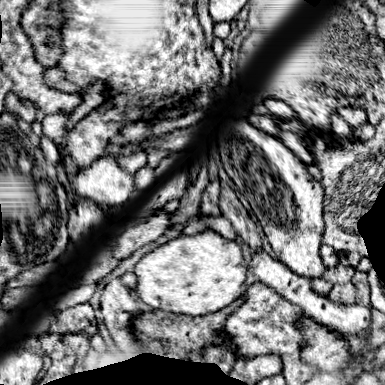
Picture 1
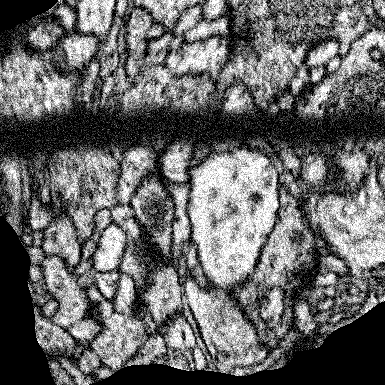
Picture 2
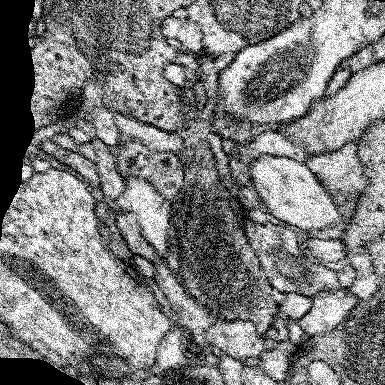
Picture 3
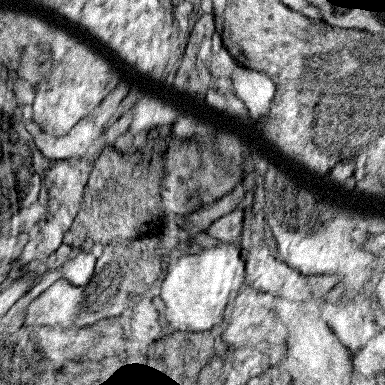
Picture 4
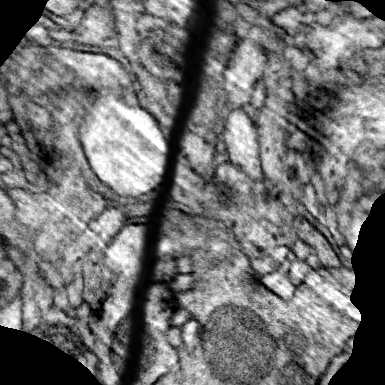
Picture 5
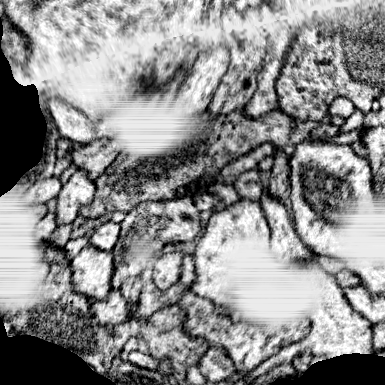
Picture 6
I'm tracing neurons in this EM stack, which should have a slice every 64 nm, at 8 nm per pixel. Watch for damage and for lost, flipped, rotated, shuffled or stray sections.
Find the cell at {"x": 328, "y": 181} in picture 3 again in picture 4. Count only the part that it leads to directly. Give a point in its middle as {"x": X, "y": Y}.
{"x": 250, "y": 322}

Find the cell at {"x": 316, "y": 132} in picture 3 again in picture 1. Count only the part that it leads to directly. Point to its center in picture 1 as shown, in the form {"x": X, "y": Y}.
{"x": 324, "y": 349}

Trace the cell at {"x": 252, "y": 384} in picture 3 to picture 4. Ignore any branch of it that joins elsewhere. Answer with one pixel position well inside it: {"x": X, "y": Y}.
{"x": 2, "y": 249}

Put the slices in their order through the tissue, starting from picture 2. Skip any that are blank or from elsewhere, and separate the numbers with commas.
2, 5, 1, 4, 6, 3

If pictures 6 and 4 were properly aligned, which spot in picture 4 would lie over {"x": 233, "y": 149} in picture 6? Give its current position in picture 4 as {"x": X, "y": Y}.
{"x": 210, "y": 188}

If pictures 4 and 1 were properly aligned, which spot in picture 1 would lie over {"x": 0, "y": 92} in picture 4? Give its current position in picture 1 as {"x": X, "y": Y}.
{"x": 8, "y": 109}

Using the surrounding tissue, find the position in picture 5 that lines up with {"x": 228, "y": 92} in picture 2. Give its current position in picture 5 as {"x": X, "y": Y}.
{"x": 234, "y": 253}

